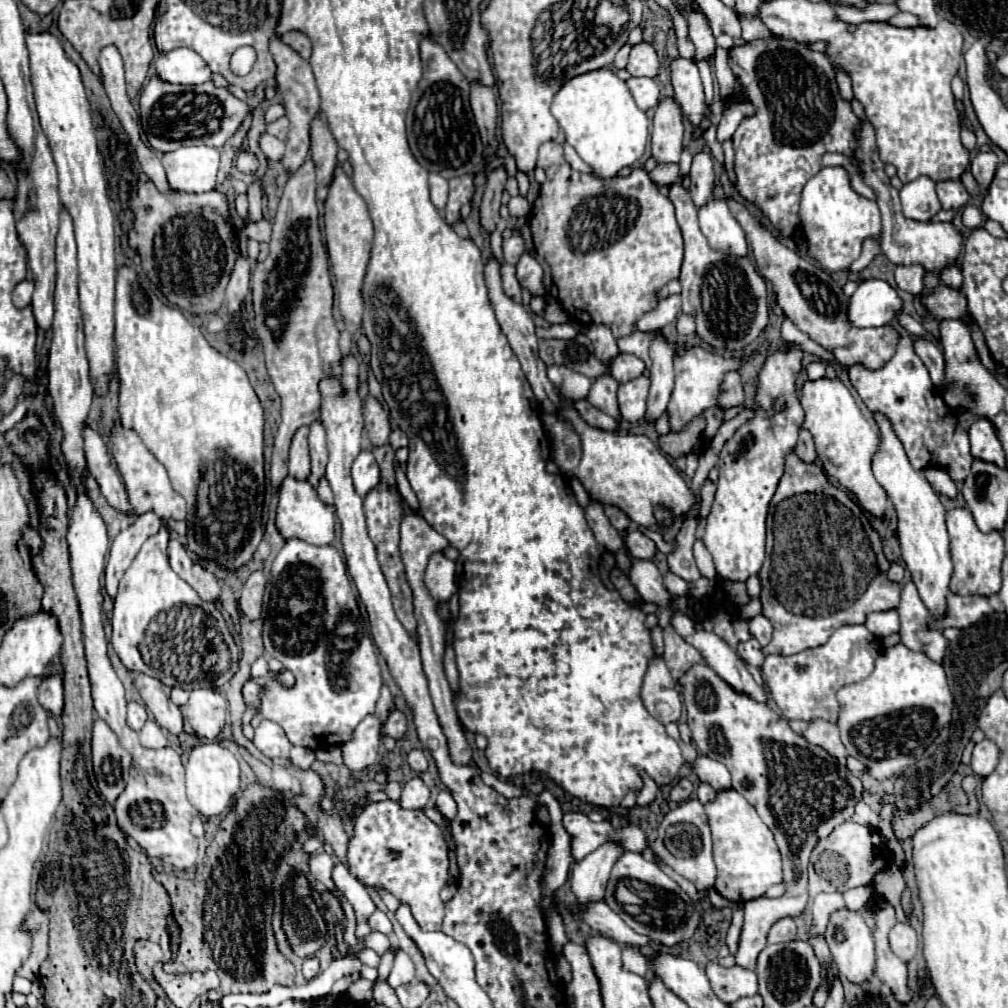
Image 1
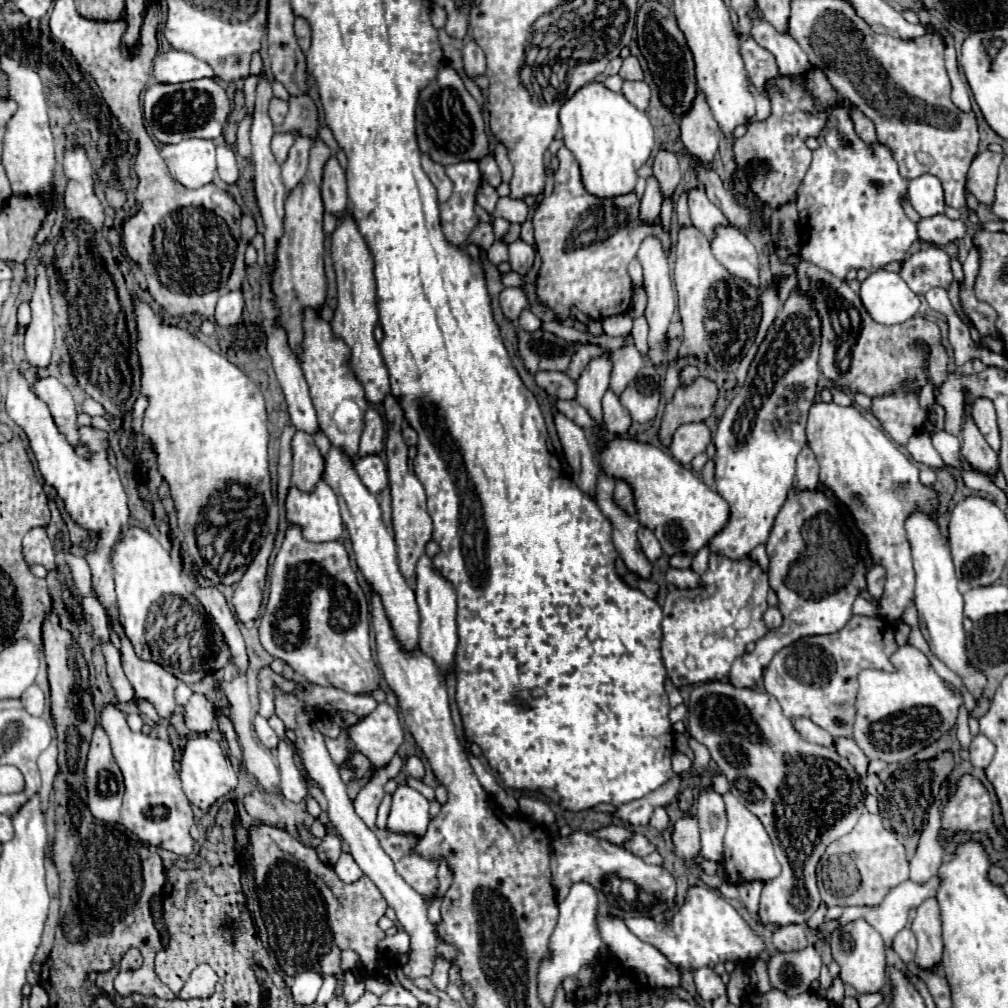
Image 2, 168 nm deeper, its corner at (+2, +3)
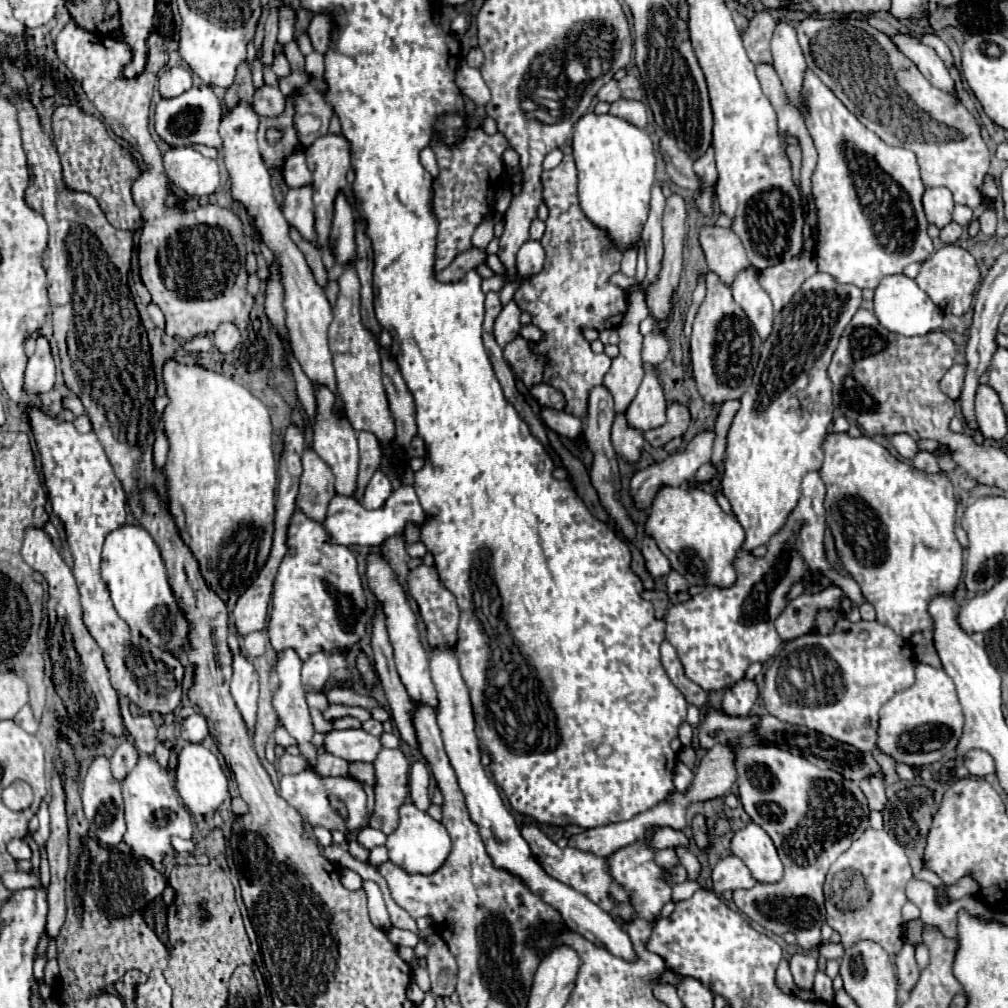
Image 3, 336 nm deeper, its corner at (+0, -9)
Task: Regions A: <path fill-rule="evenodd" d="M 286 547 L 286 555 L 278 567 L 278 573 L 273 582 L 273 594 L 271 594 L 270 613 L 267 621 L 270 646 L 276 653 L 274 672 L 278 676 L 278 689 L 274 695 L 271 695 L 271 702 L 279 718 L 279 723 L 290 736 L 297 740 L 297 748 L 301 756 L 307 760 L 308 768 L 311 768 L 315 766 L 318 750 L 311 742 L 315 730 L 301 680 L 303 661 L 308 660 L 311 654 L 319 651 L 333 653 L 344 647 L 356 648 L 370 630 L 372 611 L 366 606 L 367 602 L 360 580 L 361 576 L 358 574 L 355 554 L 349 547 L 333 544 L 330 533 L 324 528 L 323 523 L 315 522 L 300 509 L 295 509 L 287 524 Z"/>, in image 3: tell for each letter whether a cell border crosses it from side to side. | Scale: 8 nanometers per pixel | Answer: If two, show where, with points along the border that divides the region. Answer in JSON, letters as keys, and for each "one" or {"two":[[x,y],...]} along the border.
{"A":{"two":[[276,653],[285,647],[291,647],[302,661]]}}

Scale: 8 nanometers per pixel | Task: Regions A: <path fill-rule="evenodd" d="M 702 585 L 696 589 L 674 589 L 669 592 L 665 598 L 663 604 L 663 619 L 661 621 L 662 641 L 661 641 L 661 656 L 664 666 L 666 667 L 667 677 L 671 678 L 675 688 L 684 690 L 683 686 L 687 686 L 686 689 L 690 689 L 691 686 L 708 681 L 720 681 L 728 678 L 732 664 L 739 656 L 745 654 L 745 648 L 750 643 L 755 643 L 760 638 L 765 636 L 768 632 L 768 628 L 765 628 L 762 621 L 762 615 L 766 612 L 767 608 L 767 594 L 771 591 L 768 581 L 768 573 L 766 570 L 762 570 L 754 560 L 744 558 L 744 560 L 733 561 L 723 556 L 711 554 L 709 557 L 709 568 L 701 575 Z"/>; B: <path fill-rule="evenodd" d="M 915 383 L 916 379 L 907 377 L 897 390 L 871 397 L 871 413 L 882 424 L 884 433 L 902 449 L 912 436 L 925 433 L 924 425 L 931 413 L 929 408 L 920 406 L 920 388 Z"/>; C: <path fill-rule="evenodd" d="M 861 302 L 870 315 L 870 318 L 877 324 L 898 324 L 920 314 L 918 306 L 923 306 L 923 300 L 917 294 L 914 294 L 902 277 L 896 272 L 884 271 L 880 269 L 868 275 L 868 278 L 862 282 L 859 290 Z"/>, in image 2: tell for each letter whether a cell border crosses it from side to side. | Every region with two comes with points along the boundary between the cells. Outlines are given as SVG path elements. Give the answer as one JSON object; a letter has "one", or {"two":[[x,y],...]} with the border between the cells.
{"A":"one","B":"one","C":"one"}

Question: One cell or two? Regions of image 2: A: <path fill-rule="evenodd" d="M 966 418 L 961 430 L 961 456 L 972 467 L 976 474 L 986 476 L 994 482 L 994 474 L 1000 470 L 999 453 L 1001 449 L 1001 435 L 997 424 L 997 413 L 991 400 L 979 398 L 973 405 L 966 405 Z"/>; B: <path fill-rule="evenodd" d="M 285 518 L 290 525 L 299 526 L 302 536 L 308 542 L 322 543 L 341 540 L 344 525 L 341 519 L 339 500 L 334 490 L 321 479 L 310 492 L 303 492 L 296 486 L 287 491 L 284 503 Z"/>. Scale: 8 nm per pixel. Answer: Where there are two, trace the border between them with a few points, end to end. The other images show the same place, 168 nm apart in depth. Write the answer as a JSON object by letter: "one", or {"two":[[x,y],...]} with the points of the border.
{"A":{"two":[[971,405],[971,420],[988,446],[998,453]]},"B":"one"}

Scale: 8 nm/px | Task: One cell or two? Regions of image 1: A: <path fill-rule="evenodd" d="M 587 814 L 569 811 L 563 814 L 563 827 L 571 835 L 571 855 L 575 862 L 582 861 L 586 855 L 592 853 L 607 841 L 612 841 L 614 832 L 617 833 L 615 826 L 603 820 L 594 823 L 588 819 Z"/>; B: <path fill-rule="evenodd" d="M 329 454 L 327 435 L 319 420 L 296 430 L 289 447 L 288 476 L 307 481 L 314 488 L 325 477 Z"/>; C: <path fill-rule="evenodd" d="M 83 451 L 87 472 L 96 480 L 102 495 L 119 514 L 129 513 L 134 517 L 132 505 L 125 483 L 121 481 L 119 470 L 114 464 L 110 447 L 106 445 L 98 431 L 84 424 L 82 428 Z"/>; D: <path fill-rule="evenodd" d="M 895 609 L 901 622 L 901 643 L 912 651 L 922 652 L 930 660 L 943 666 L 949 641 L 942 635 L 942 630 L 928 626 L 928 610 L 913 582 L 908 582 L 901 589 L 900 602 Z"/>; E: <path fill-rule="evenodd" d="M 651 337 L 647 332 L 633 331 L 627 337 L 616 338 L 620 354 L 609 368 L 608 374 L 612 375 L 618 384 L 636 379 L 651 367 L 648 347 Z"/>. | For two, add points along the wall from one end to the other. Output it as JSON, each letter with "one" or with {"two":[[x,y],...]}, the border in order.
{"A":"one","B":{"two":[[307,426],[310,460],[308,479]]},"C":"one","D":"one","E":{"two":[[620,354],[634,354],[643,362],[647,369]]}}

